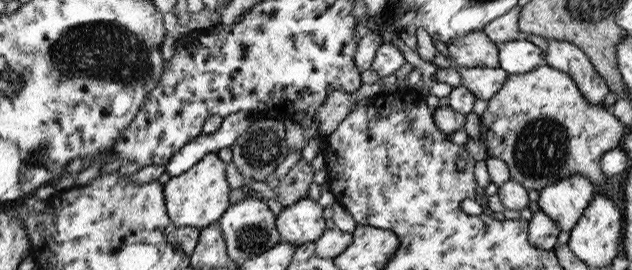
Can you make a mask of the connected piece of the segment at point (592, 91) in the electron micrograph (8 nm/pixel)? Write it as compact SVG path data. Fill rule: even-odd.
M548 39L545 59L548 66L566 72L578 85L590 105L599 105L611 92L606 81L598 74L590 59L579 46L562 40Z

